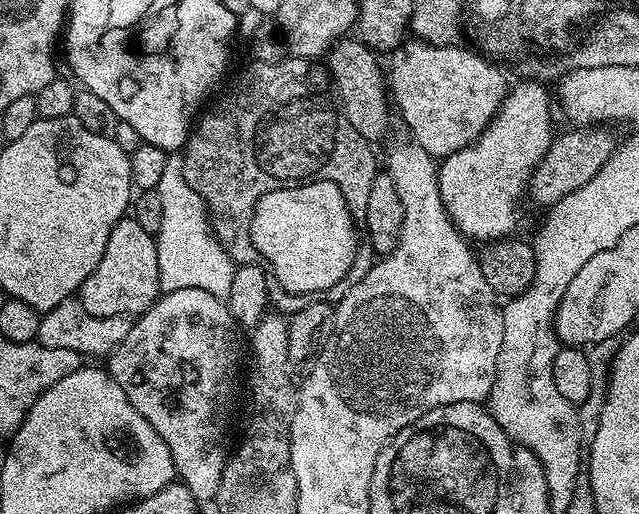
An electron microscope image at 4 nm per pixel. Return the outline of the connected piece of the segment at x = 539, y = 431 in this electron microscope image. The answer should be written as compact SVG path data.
M545 213L542 229L539 230L538 237L532 240L535 252L535 278L518 296L507 299L502 309L504 342L500 350L494 385L488 397L490 415L510 435L517 447L527 448L539 461L551 494L558 492L568 494L576 490L576 474L584 470L584 448L580 444L577 407L570 404L568 398L563 398L560 390L556 390L554 359L560 344L552 327L554 311L560 306L560 298L564 298L564 290L568 290L568 282L576 278L576 273L584 267L584 262L588 262L590 252L594 252L594 240L582 240L582 236L606 236L606 232L558 232L554 216Z

